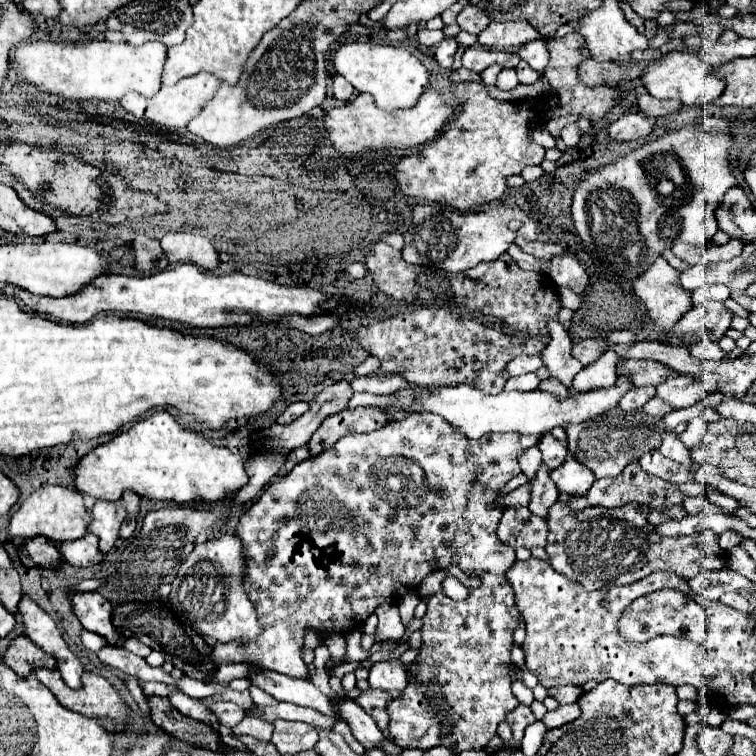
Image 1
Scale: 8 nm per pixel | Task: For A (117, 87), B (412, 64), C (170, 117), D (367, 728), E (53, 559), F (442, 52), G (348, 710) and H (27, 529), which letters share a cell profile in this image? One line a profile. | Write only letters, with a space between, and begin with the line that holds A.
A
B
C
D G
E
F
H

